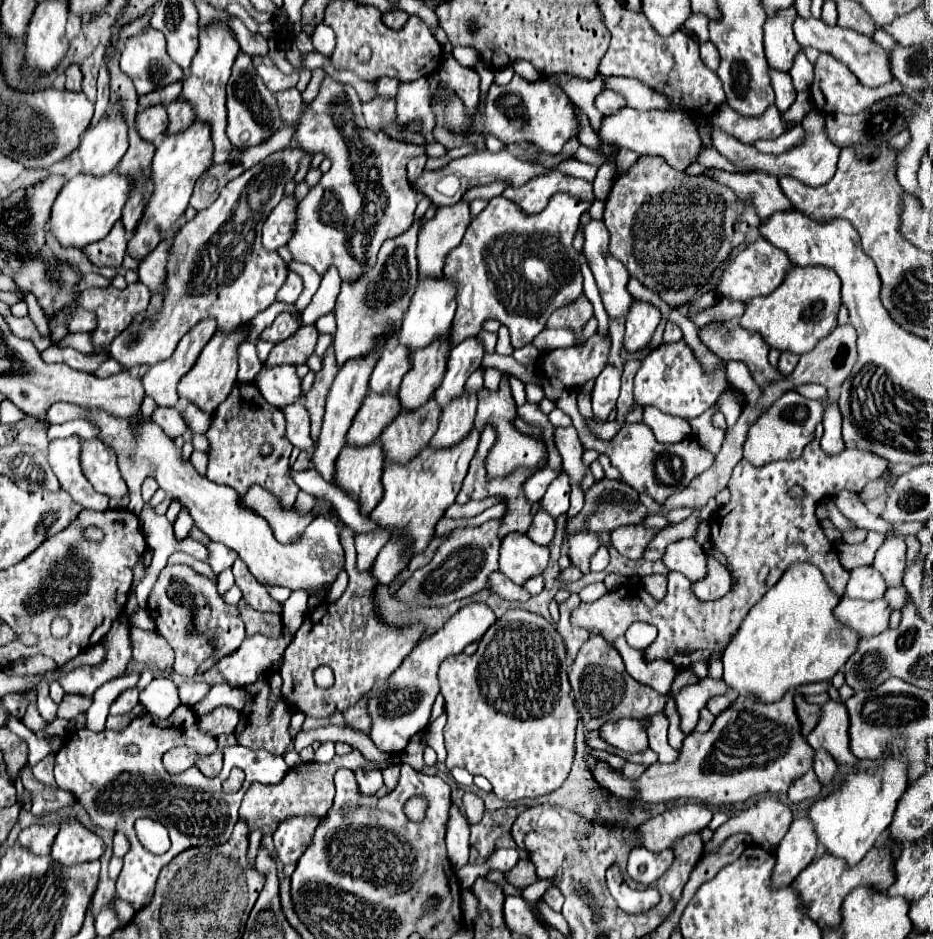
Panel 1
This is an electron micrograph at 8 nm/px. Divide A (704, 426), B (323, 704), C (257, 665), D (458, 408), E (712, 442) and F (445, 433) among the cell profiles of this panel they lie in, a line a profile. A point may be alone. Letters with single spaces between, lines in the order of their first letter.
A E
B
C
D F

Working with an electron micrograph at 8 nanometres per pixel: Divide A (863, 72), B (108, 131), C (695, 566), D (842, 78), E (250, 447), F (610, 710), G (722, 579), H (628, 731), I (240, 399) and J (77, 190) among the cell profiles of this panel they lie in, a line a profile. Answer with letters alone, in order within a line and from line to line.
A
B
C
D
E I
F
G
H
J

